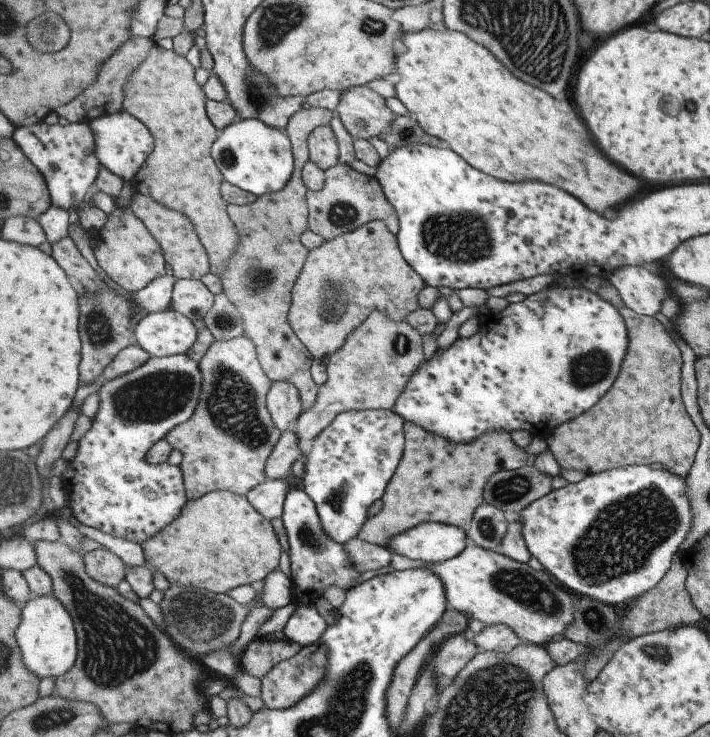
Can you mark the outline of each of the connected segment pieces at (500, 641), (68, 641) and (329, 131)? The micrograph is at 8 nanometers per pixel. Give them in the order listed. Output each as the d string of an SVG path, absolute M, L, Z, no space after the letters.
M497 623L488 627L485 626L484 629L475 636L473 642L483 651L510 653L513 652L523 640L506 624Z
M54 594L33 596L22 608L22 622L16 633L26 665L41 678L67 674L78 660L78 632L74 618Z
M332 125L317 127L309 137L310 160L326 171L339 162L339 144Z

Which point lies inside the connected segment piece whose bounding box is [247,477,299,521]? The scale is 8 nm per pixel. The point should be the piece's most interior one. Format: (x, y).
(268, 498)

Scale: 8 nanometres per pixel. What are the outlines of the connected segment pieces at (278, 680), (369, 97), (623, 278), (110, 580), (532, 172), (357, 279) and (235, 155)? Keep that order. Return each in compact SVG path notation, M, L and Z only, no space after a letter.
M319 642L317 645L303 647L293 658L275 665L273 670L262 678L262 699L267 708L288 709L307 698L325 680L330 663L329 652L330 648L325 643Z
M366 85L343 91L335 111L354 139L381 136L383 130L391 130L397 118L387 100Z
M631 264L613 270L607 278L625 304L642 315L657 316L667 297L671 296L667 282L659 274Z
M106 548L90 551L84 558L87 572L96 581L116 588L126 578L125 562Z
M443 25L418 33L404 32L402 41L407 51L398 56L396 70L401 76L395 86L396 97L403 102L409 116L417 119L429 134L448 142L449 148L481 172L510 183L539 180L559 186L599 214L627 202L641 190L643 182L637 176L621 170L607 156L603 160L587 124L571 102L561 102L545 90L519 80L511 70L501 66L485 46L479 46L469 36Z
M371 221L353 232L338 236L334 239L329 239L328 241L325 240L319 248L310 251L306 265L302 270L302 276L298 278L298 282L294 286L293 306L290 310L290 323L295 329L295 332L299 335L299 338L303 341L303 344L307 346L311 354L314 354L314 358L320 358L322 361L327 362L330 356L333 356L333 354L343 348L343 345L347 342L351 334L369 318L369 315L373 311L381 311L388 315L389 318L394 319L395 322L405 321L405 318L407 318L413 310L419 310L419 294L421 294L421 290L423 290L426 285L422 275L410 265L410 262L407 262L405 255L402 253L401 246L398 243L398 235L390 230L386 222Z
M241 118L226 126L212 146L212 154L225 181L258 197L283 190L296 167L290 135L259 119Z

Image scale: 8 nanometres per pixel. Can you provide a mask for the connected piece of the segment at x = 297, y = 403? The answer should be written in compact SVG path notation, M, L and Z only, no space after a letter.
M285 380L271 381L271 388L267 392L267 410L283 433L294 428L304 409L302 395L295 383Z

